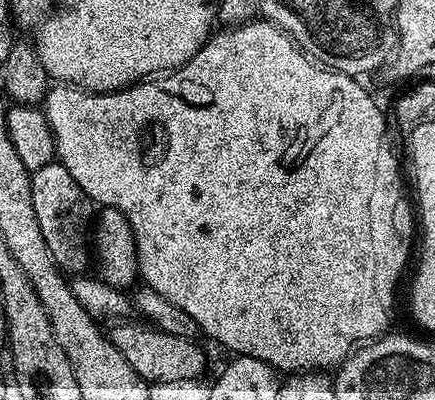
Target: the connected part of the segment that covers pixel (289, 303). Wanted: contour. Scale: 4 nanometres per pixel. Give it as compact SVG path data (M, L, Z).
M254 20L244 26L218 29L187 64L164 76L136 82L126 90L95 94L79 86L54 85L45 95L43 109L55 140L56 161L65 165L75 176L75 184L98 207L118 209L130 222L144 285L183 308L202 335L234 350L234 355L265 361L277 372L325 372L328 366L340 366L362 344L382 337L390 329L393 293L405 270L413 238L415 242L415 214L401 187L401 170L385 131L385 114L357 82L354 75L340 74L314 62L279 27Z

